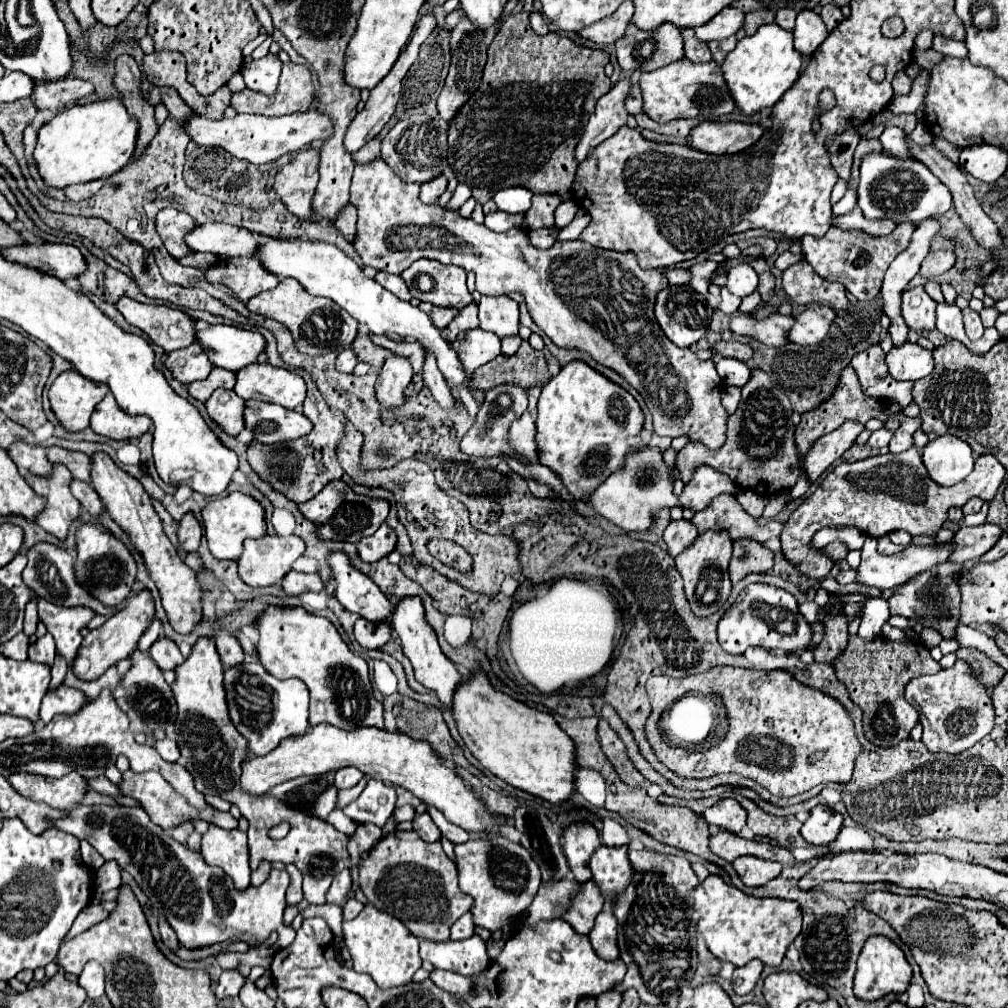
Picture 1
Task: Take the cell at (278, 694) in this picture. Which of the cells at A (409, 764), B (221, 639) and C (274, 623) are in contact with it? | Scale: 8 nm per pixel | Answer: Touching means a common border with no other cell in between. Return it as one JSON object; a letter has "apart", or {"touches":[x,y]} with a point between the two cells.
{"A":{"touches":[280,742]},"B":{"touches":[236,665]},"C":{"touches":[287,679]}}

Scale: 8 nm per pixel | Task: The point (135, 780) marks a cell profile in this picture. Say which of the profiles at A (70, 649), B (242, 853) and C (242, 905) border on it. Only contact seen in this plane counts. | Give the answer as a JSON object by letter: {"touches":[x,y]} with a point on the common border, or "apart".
{"A":"apart","B":{"touches":[223,827]},"C":{"touches":[152,821]}}

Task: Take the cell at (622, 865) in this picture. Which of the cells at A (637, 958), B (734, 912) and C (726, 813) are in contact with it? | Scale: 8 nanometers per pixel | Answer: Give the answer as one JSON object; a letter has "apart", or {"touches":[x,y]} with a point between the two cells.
{"A":{"touches":[630,878]},"B":"apart","C":"apart"}

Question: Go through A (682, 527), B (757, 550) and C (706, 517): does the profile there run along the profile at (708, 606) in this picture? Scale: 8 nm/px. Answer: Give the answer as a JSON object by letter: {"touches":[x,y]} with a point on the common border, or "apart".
{"A":{"touches":[687,547]},"B":{"touches":[728,565]},"C":{"touches":[718,530]}}

